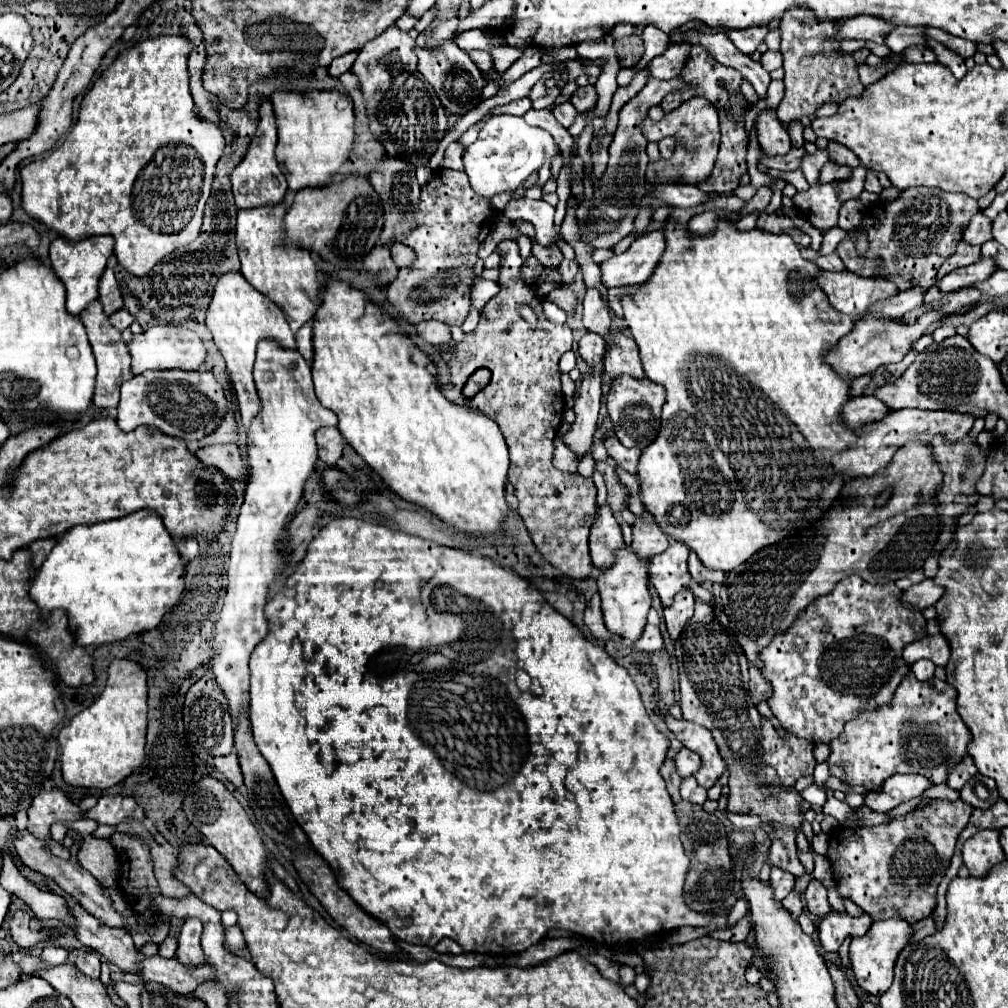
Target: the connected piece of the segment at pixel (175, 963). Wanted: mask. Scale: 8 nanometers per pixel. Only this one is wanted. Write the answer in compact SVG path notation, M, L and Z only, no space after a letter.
M152 955L140 961L138 975L144 981L162 983L178 993L192 993L202 981L206 981L206 977L214 977L214 969L210 965L188 967L182 965L176 957L164 959L160 955Z

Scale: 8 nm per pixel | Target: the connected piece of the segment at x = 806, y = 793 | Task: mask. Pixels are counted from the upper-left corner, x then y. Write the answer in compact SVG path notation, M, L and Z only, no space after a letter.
M810 785L810 787L804 789L800 795L804 797L804 801L808 801L808 803L814 805L814 807L822 807L822 805L826 803L826 793L824 793L824 789L820 789L820 787L816 787L816 785Z

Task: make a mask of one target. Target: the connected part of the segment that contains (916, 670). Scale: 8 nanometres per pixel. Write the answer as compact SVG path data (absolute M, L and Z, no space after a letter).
M920 659L918 663L912 665L912 673L916 675L918 681L928 681L934 675L934 669L936 669L936 665L928 659Z

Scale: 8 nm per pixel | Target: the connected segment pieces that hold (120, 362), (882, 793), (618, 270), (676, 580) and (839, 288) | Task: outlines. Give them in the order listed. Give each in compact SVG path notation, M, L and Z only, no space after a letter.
M100 301L92 303L82 315L80 315L84 327L86 327L86 333L88 333L88 339L90 339L90 345L92 345L92 351L94 351L94 357L96 357L96 365L98 365L98 377L96 377L96 393L94 393L94 407L98 409L114 409L118 405L118 391L120 391L120 385L124 381L128 381L130 377L134 377L132 373L132 367L130 367L130 361L132 361L132 355L128 351L128 345L122 341L122 335L118 329L114 329L108 321L108 317L104 315L102 311L102 305Z
M896 773L882 783L880 791L866 793L866 805L874 811L888 813L894 807L898 807L900 803L906 803L910 799L920 797L928 787L932 787L932 783L924 775L918 775L918 773L900 775L900 773Z
M662 229L640 235L624 253L600 263L604 287L620 287L628 283L646 283L666 251Z
M670 541L668 549L660 555L654 555L650 559L650 573L648 579L654 585L656 593L662 599L662 605L672 605L674 595L688 587L690 573L688 573L688 559L690 549L682 545L680 541Z
M824 271L822 277L818 277L818 283L830 297L830 303L840 313L850 315L852 319L860 319L862 315L866 315L870 305L874 305L876 301L898 295L898 287L892 281L860 277L850 271Z

